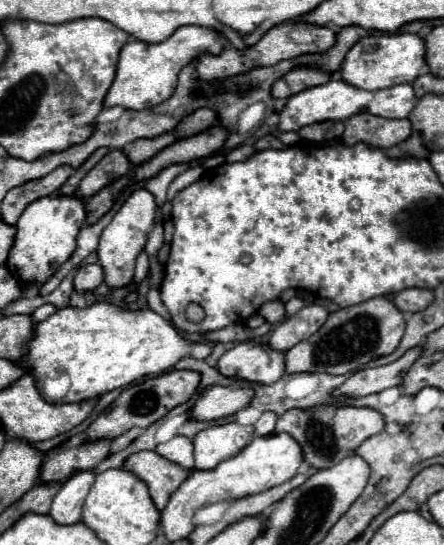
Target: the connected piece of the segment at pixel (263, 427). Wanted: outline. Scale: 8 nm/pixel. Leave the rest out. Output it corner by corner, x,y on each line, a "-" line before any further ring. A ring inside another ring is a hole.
266,411
266,413
262,413
262,417
256,421
256,435
270,435
272,431
274,431
274,425
276,425
276,413
270,413
270,411

